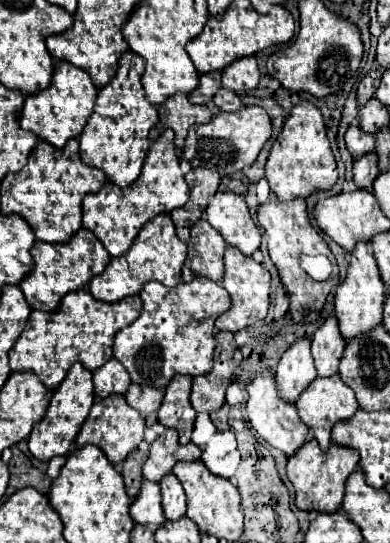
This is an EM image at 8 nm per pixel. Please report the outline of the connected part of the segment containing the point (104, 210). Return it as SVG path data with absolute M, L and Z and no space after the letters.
M166 129L148 151L140 177L128 187L116 187L110 181L98 193L88 193L82 201L82 225L102 241L106 251L112 257L120 257L146 221L160 213L170 213L176 207L182 207L188 201L188 185L184 173L180 171L180 161L174 151L174 131Z

